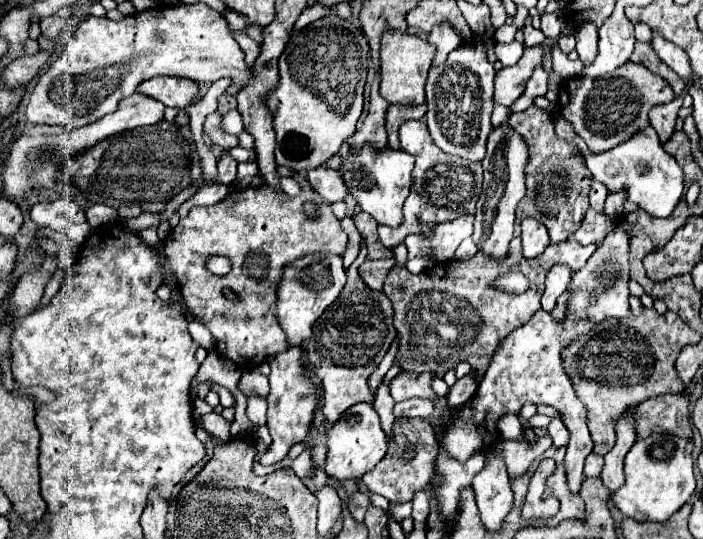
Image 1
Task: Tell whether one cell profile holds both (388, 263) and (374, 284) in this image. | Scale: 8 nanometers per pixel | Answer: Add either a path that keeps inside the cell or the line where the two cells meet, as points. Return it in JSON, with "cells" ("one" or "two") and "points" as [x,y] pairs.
{"cells":"one","points":[[373,268]]}

